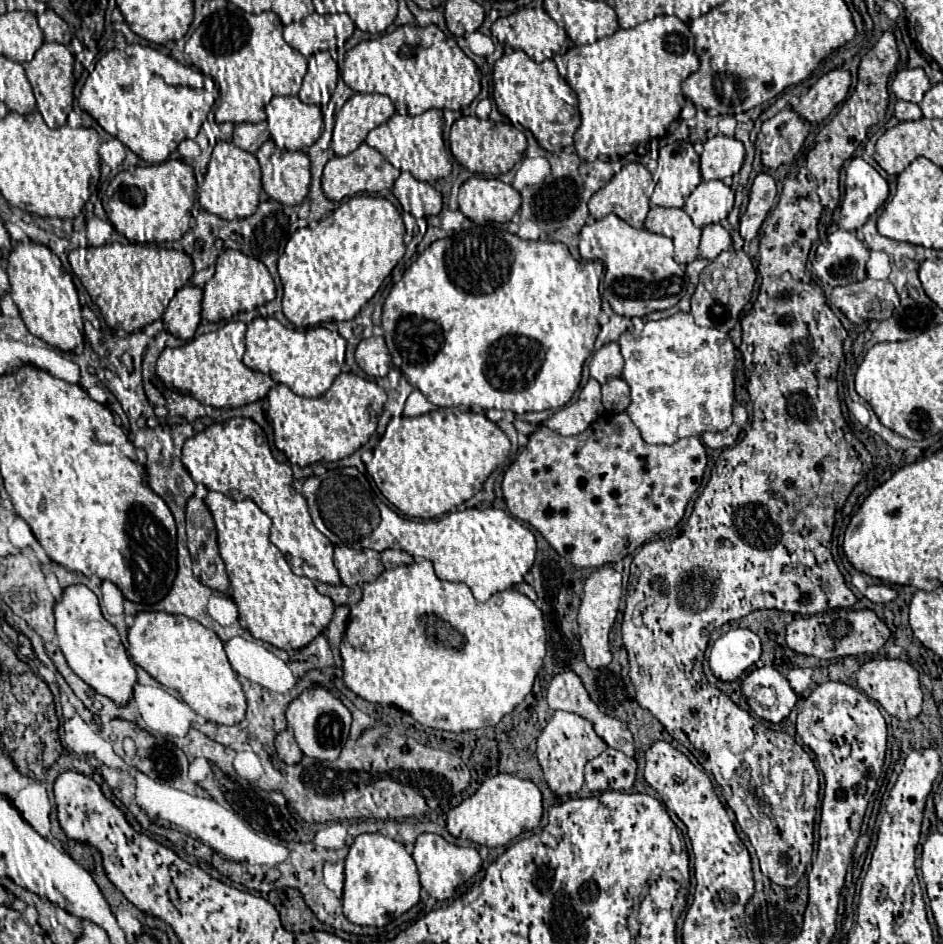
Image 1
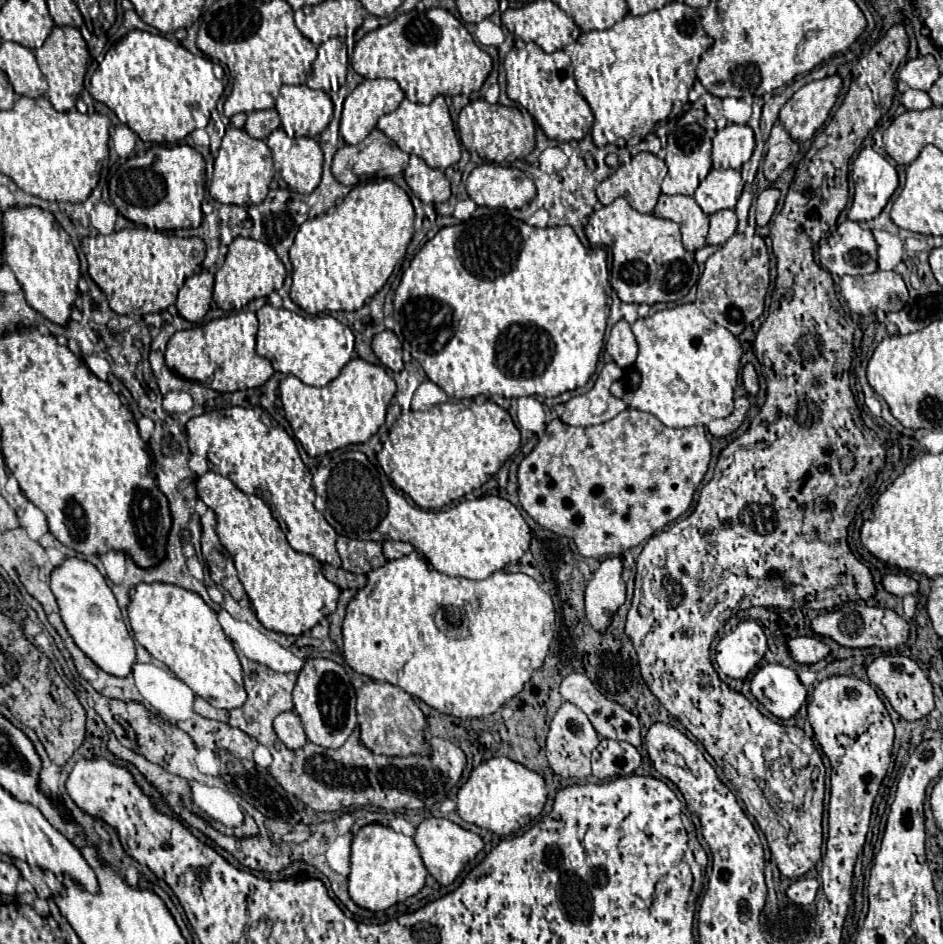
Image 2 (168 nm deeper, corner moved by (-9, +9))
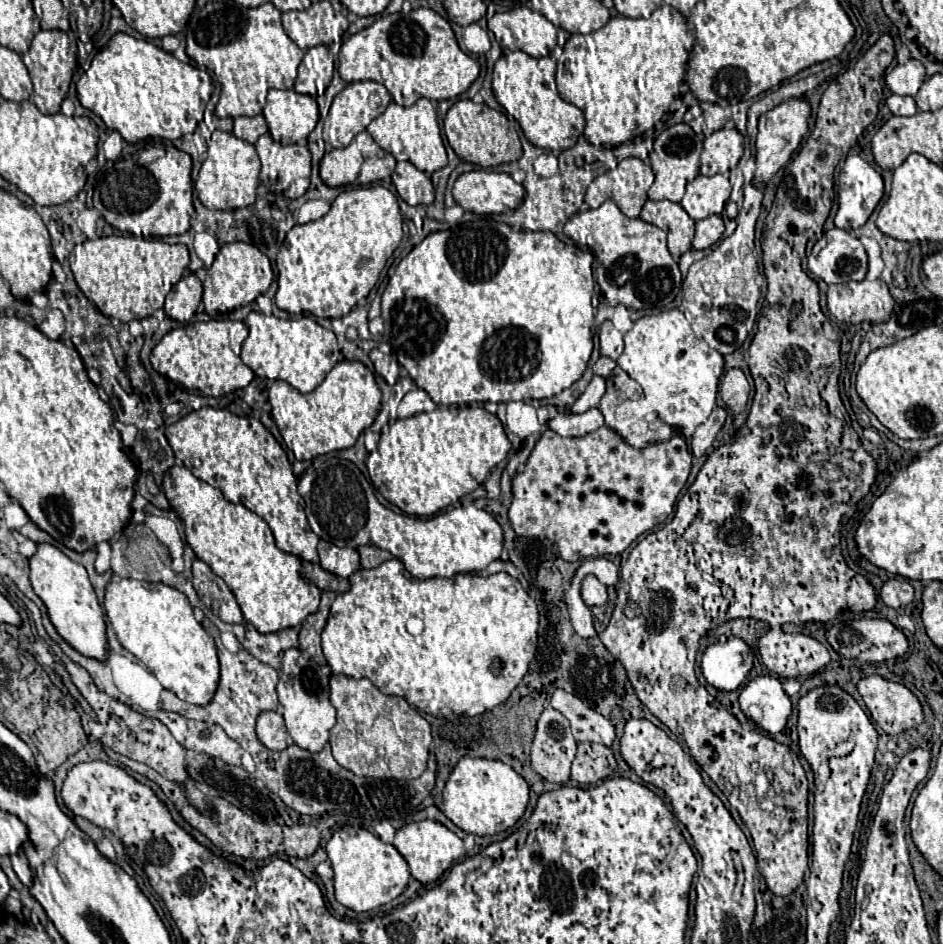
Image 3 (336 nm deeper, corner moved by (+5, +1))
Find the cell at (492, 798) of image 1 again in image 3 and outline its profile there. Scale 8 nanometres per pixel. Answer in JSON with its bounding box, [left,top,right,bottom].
[443,758,529,836]

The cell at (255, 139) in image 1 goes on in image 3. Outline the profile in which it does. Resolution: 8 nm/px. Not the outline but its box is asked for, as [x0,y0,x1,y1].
[233,114,267,144]

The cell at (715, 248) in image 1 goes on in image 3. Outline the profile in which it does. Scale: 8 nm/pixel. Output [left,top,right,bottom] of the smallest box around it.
[693,216,725,250]

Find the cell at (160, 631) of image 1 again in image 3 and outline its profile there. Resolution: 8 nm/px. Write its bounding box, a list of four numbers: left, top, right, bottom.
[105,578,219,706]

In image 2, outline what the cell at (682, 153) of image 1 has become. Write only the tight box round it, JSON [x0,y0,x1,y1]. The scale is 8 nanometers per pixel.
[661,124,711,196]

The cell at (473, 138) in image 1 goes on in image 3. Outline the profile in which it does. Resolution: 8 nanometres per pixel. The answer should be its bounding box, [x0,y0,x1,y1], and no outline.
[445,100,521,168]

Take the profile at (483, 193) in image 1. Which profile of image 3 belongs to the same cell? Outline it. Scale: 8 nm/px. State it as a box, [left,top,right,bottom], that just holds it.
[453,170,525,214]

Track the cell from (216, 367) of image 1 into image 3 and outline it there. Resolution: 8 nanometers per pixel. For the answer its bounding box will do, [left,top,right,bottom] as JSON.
[151,320,255,398]

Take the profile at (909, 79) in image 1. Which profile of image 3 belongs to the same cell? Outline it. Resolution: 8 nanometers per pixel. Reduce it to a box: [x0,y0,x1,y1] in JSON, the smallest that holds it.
[885,60,925,96]

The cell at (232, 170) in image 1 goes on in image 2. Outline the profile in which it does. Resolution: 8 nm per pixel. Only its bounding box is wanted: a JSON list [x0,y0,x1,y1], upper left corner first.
[209,126,273,206]

